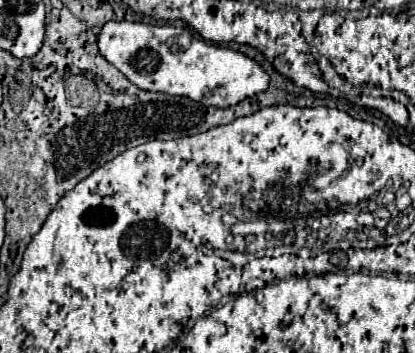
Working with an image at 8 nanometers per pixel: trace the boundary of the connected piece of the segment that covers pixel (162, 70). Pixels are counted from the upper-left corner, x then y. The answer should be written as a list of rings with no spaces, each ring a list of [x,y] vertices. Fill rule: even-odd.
[[[111,20],[101,28],[97,46],[99,54],[141,90],[187,96],[205,106],[229,108],[267,90],[269,86],[269,76],[255,60],[231,48],[211,46],[199,38],[193,38],[187,28],[171,24],[151,26],[143,22]]]

